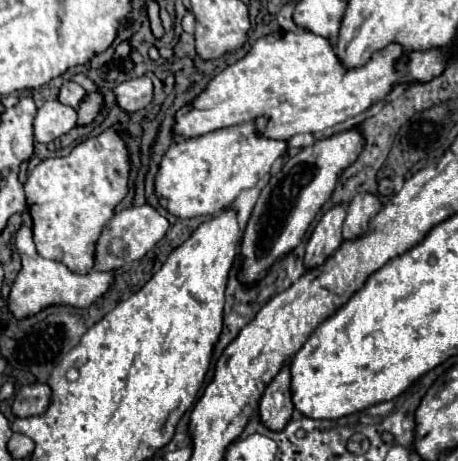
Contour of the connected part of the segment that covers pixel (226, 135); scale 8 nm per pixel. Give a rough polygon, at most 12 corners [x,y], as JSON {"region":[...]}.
{"region":[[265,118],[179,138],[155,174],[177,218],[213,216],[287,144]]}

